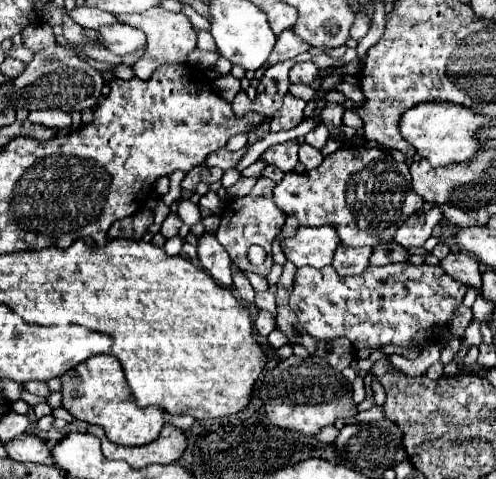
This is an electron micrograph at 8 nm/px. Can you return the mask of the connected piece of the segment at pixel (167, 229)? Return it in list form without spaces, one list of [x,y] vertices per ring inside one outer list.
[[[170,213],[166,219],[164,219],[164,223],[162,223],[162,229],[160,229],[160,233],[166,237],[166,239],[170,239],[170,237],[174,237],[174,235],[178,235],[178,229],[180,229],[180,225],[182,225],[182,221],[180,221],[180,217],[176,215],[176,213]]]

